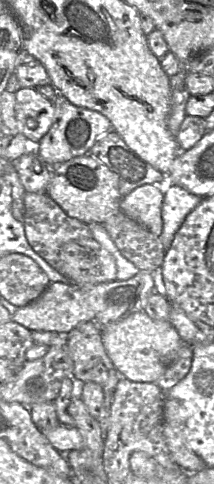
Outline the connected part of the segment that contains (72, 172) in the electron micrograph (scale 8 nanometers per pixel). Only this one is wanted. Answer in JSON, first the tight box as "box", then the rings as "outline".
{"box":[46,154,122,224],"outline":[[[89,154],[74,157],[53,167],[46,193],[68,216],[86,224],[102,224],[120,210],[122,199],[118,176]]]}

